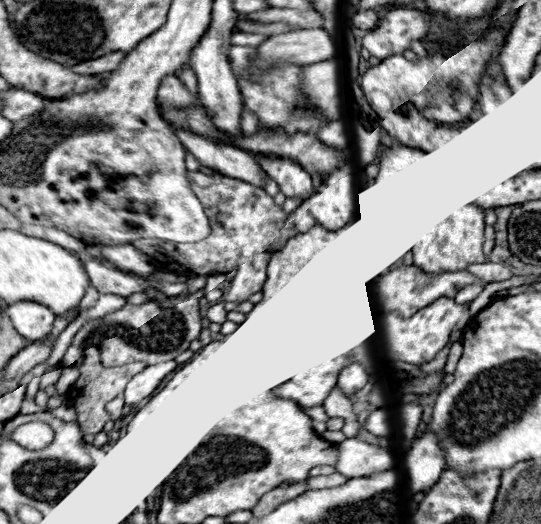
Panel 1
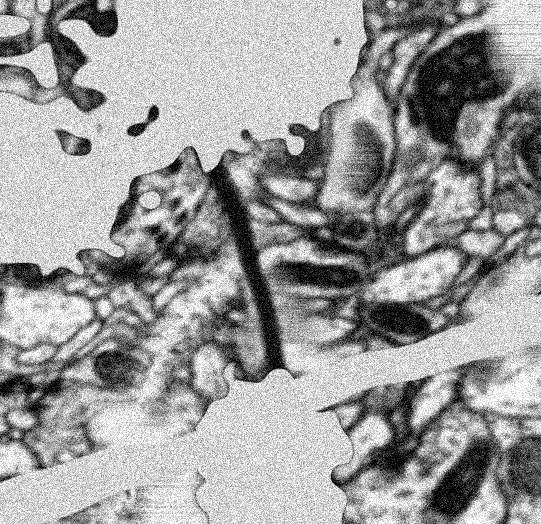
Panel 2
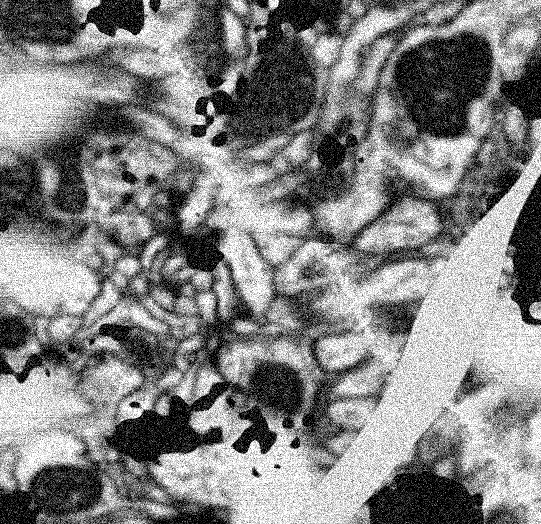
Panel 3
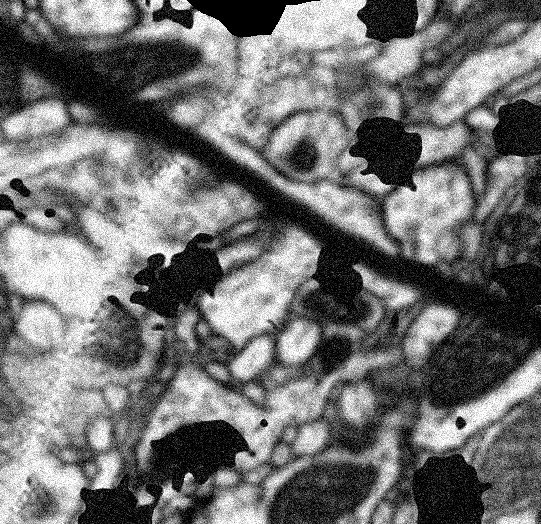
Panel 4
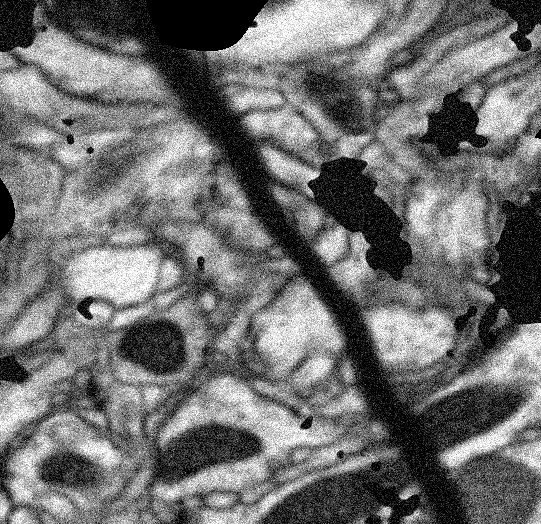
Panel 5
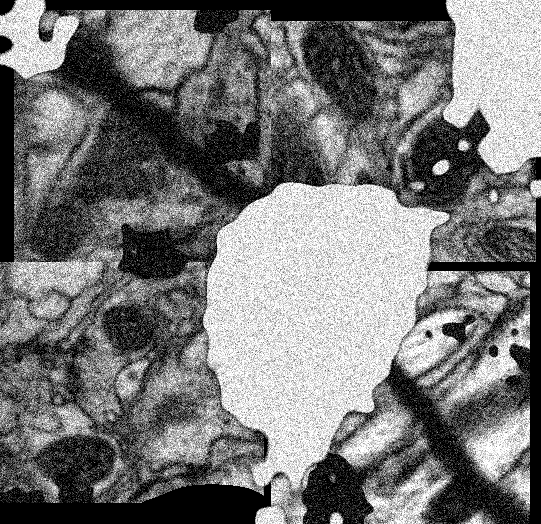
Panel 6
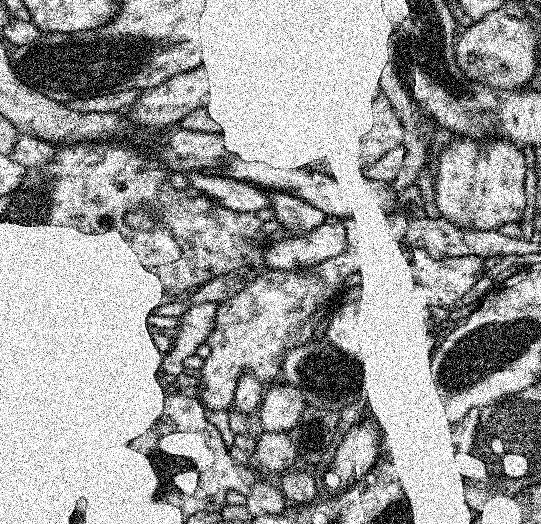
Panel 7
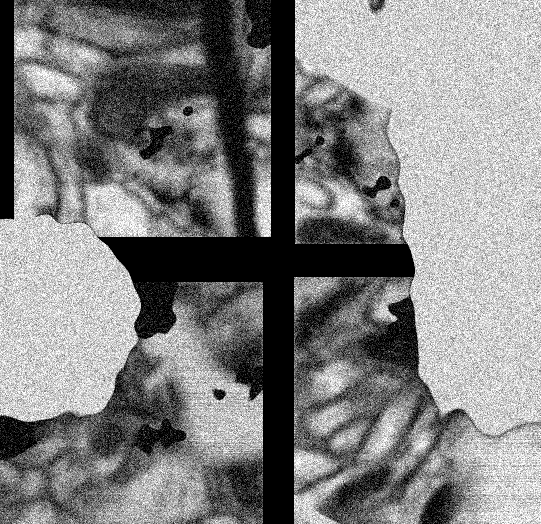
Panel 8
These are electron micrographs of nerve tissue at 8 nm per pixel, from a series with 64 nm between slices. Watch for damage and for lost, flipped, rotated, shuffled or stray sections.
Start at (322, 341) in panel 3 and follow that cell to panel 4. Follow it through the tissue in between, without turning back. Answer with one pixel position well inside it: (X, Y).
(297, 343)

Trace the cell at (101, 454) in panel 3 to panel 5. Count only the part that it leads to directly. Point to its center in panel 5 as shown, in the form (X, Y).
(119, 400)

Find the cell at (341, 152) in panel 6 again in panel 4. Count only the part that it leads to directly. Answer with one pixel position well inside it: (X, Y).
(309, 148)

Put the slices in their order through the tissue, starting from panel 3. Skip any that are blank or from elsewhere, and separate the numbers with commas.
3, 2, 6, 8, 1, 7, 5, 4

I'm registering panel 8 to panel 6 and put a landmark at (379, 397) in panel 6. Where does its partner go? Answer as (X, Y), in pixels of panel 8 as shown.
(381, 397)

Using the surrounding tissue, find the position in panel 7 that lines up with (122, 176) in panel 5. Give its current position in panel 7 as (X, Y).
(30, 220)

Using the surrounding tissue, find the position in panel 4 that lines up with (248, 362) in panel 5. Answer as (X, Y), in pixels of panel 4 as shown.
(204, 347)

